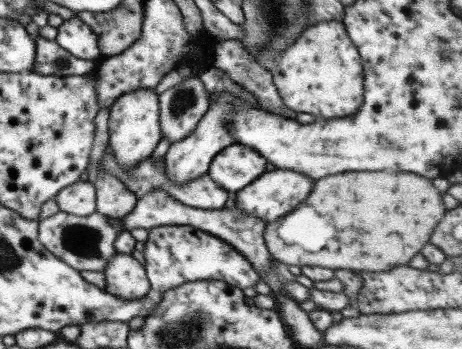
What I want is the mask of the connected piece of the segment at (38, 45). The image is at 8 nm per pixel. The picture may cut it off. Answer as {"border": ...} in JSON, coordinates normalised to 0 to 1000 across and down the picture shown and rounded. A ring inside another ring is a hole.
{"border":[[[82,100],[76,117],[76,172],[69,203],[93,215],[184,218],[203,201],[201,175],[156,163],[132,140],[126,117],[102,117]]]}

